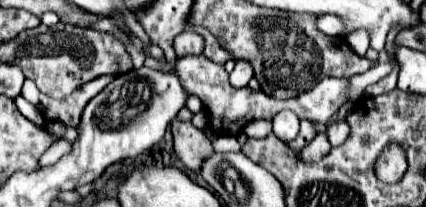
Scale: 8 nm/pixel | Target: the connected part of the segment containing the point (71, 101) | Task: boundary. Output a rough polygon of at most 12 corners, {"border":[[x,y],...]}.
{"border":[[98,77],[64,99],[26,79],[22,97],[46,119],[78,127],[82,111],[114,77]]}

